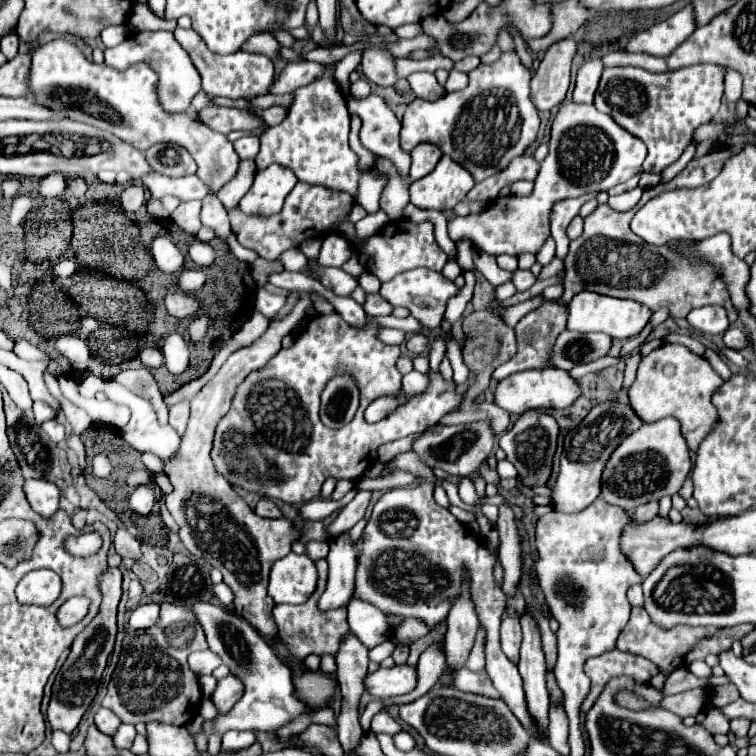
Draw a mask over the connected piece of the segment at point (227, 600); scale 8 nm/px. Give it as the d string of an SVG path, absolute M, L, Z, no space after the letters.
M224 583L215 584L211 587L213 594L219 599L224 606L229 606L234 599L234 595L230 588Z

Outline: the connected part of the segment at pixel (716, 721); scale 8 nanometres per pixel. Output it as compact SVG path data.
M713 708L711 712L707 712L707 720L703 722L703 726L711 734L727 734L729 732L729 718L721 712L721 708Z

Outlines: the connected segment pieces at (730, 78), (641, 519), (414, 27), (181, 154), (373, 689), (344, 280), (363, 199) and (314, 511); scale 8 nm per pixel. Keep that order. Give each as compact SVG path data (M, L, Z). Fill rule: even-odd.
M725 68L725 98L737 102L741 98L741 90L743 90L741 74L731 68Z
M649 502L645 506L639 506L635 512L633 512L633 518L639 522L639 524L645 524L649 520L653 520L657 514L657 502Z
M405 24L405 26L395 28L393 32L395 32L399 38L415 38L415 36L419 36L419 34L423 32L423 28L421 28L421 24Z
M155 144L145 152L149 166L165 176L181 178L197 172L197 164L191 154L177 144Z
M393 666L393 668L379 668L377 672L365 678L367 690L377 698L393 698L409 694L417 686L417 670L415 666Z
M307 260L305 274L321 282L325 288L333 290L337 296L349 296L357 286L357 280L345 274L341 268L327 268L327 266L321 266L317 260Z
M371 170L361 174L355 202L361 204L369 214L379 212L379 196L381 196L381 190L383 190L383 182L385 180L383 178L379 180Z
M357 486L353 488L353 490L349 490L341 500L331 500L331 498L317 498L317 500L311 500L309 502L309 506L307 504L301 504L301 508L305 508L303 512L301 512L301 508L299 508L299 516L303 518L303 520L325 520L327 516L331 516L335 510L339 510L339 508L343 508L343 506L347 506L353 498L355 498L355 494L357 494L359 490L357 490Z

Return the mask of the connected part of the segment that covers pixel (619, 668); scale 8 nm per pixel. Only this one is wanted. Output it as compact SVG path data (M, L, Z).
M613 650L611 654L601 654L597 658L589 658L589 662L585 664L585 674L591 678L591 690L581 704L581 712L591 710L593 702L613 676L627 674L641 682L649 682L657 672L659 670L653 662L635 654L623 654L619 650Z

